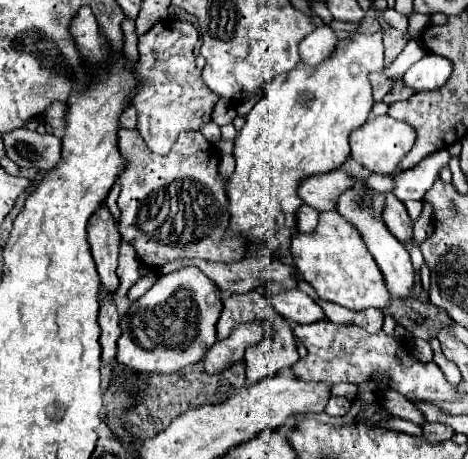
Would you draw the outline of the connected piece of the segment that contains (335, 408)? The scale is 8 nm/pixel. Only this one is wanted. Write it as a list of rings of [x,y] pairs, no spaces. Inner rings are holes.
[[[332,396],[325,407],[325,412],[332,417],[343,417],[347,413],[347,409],[349,409],[349,405],[343,406],[343,397]]]

